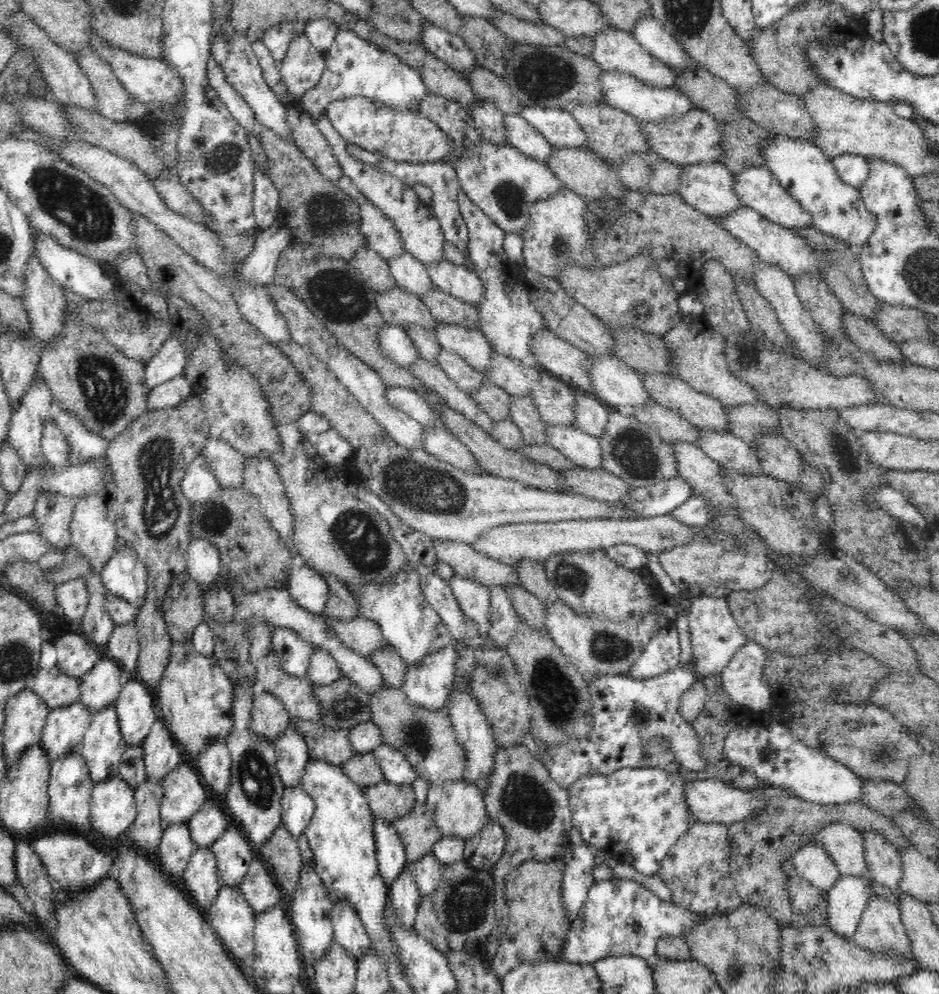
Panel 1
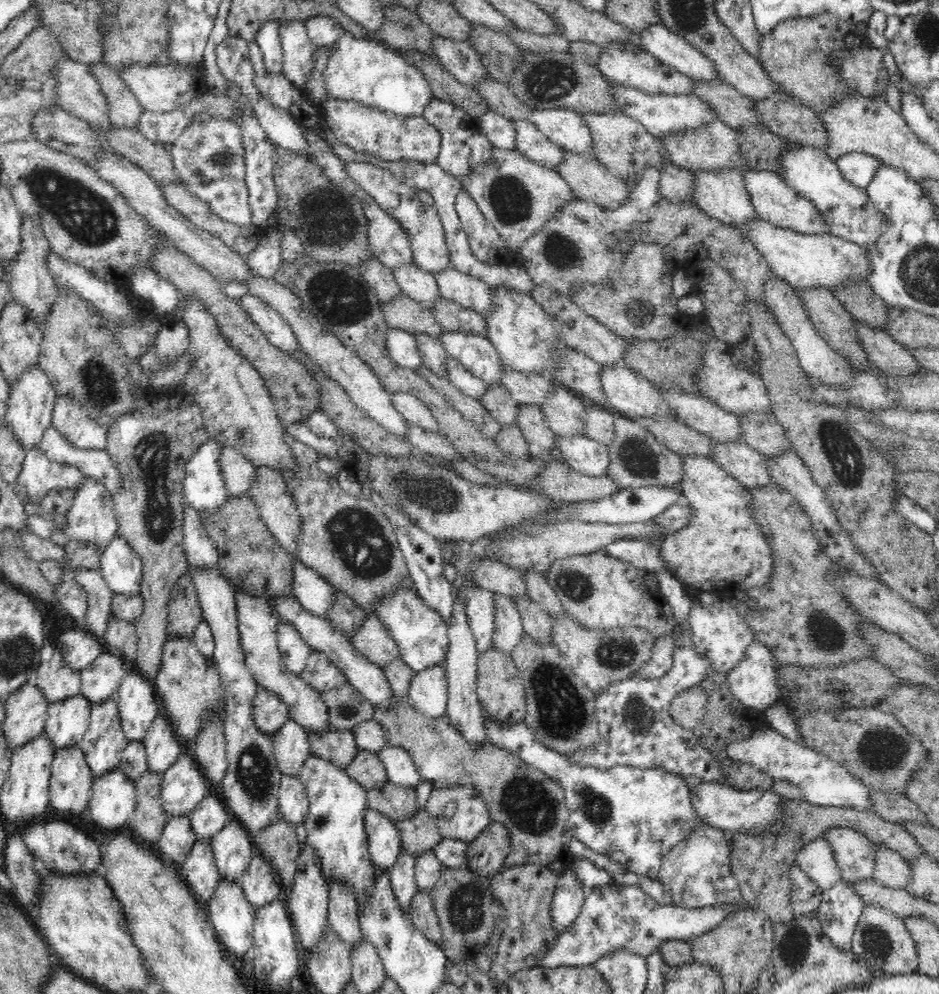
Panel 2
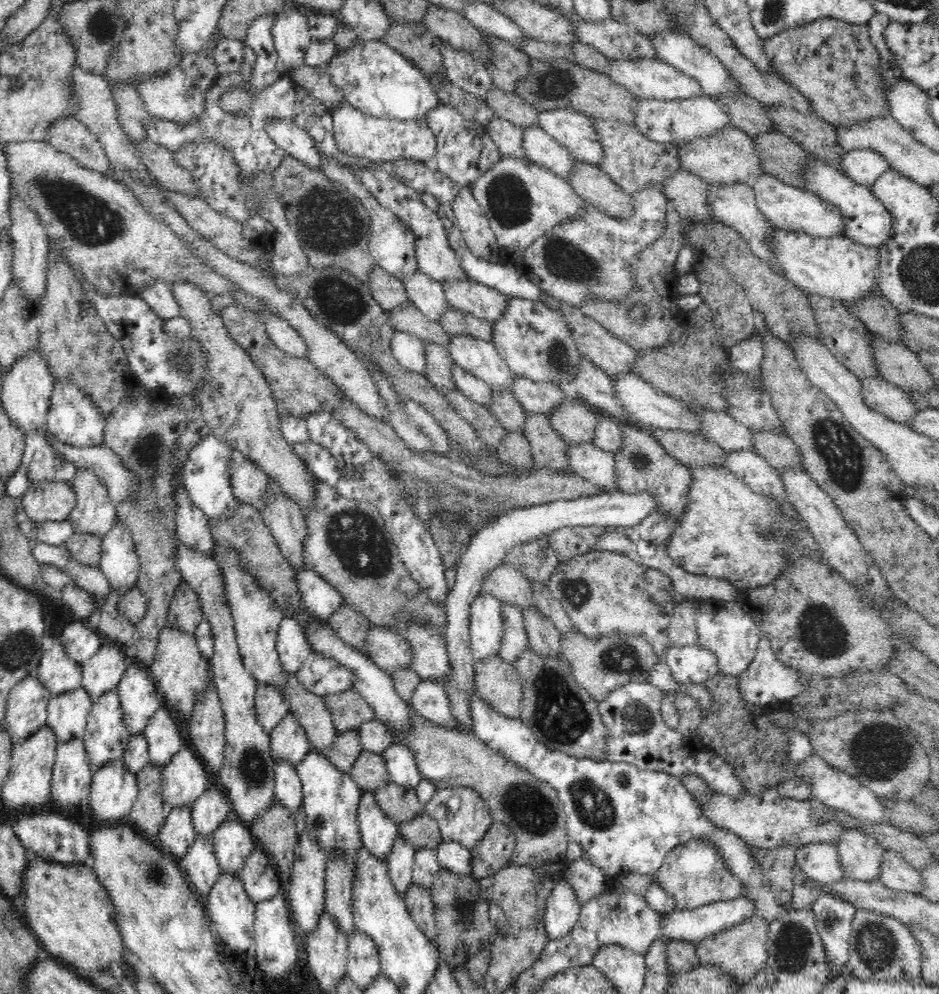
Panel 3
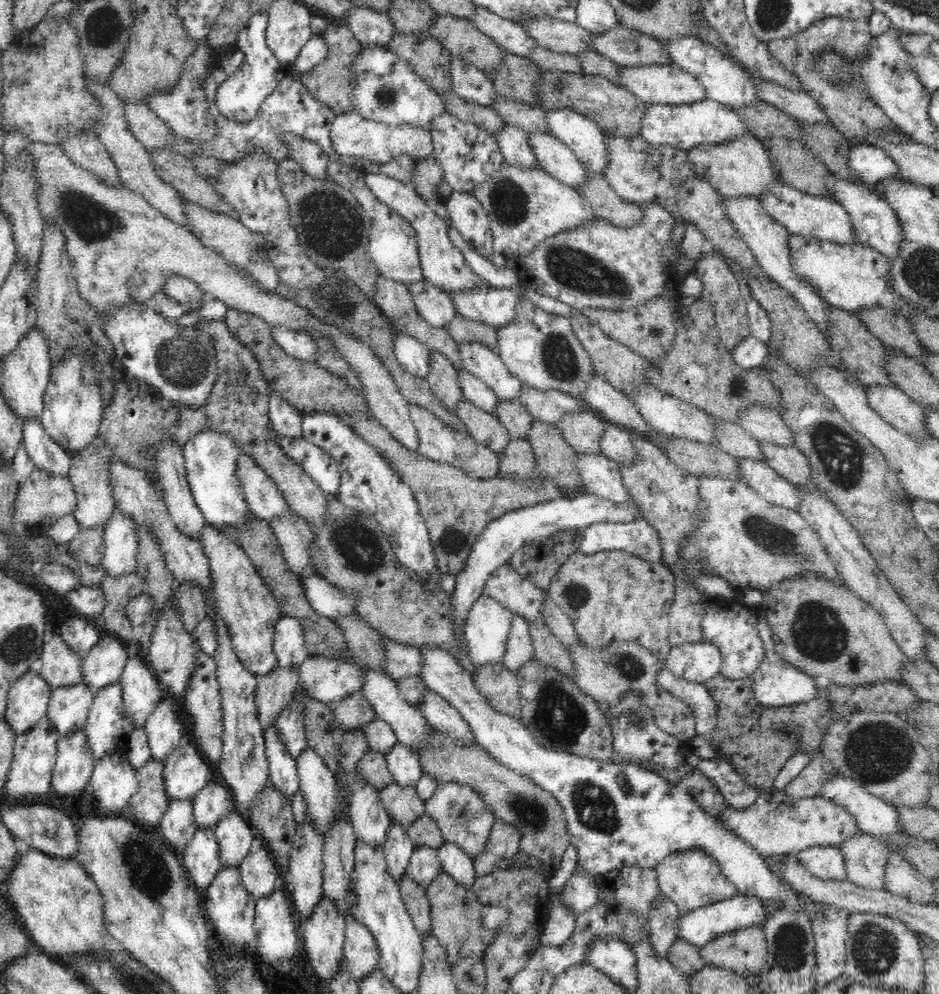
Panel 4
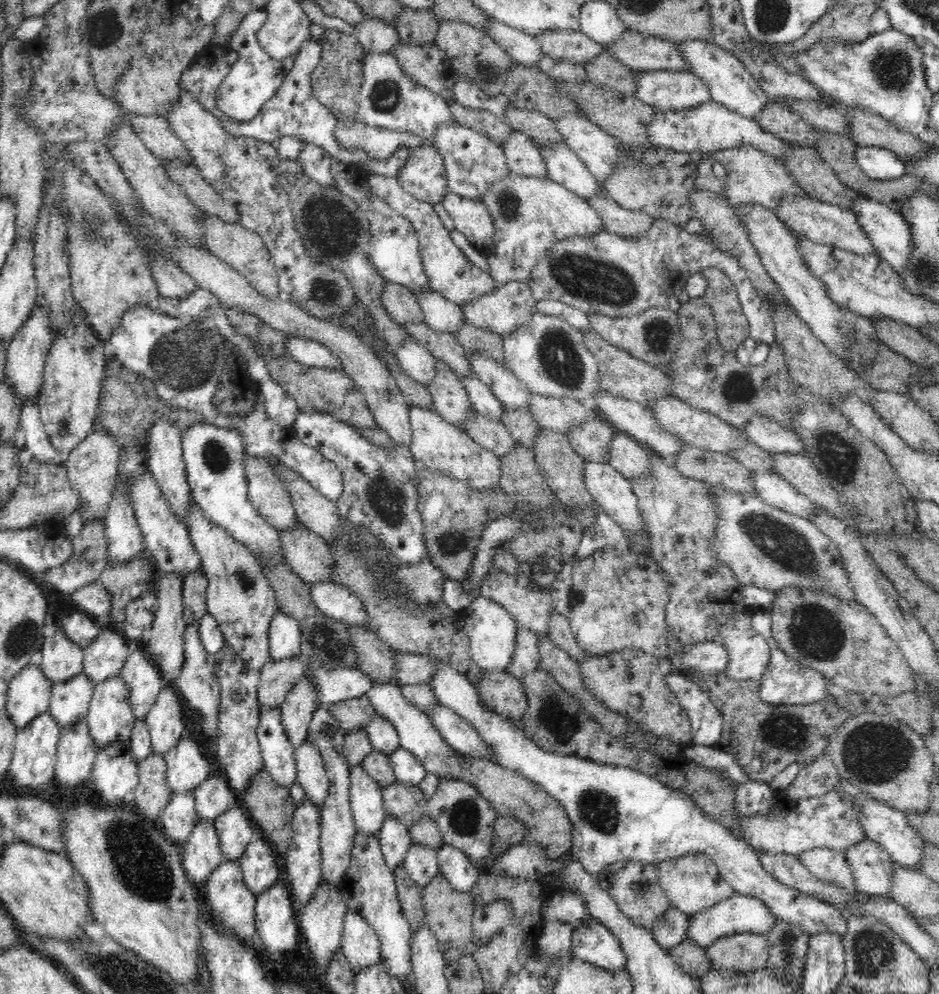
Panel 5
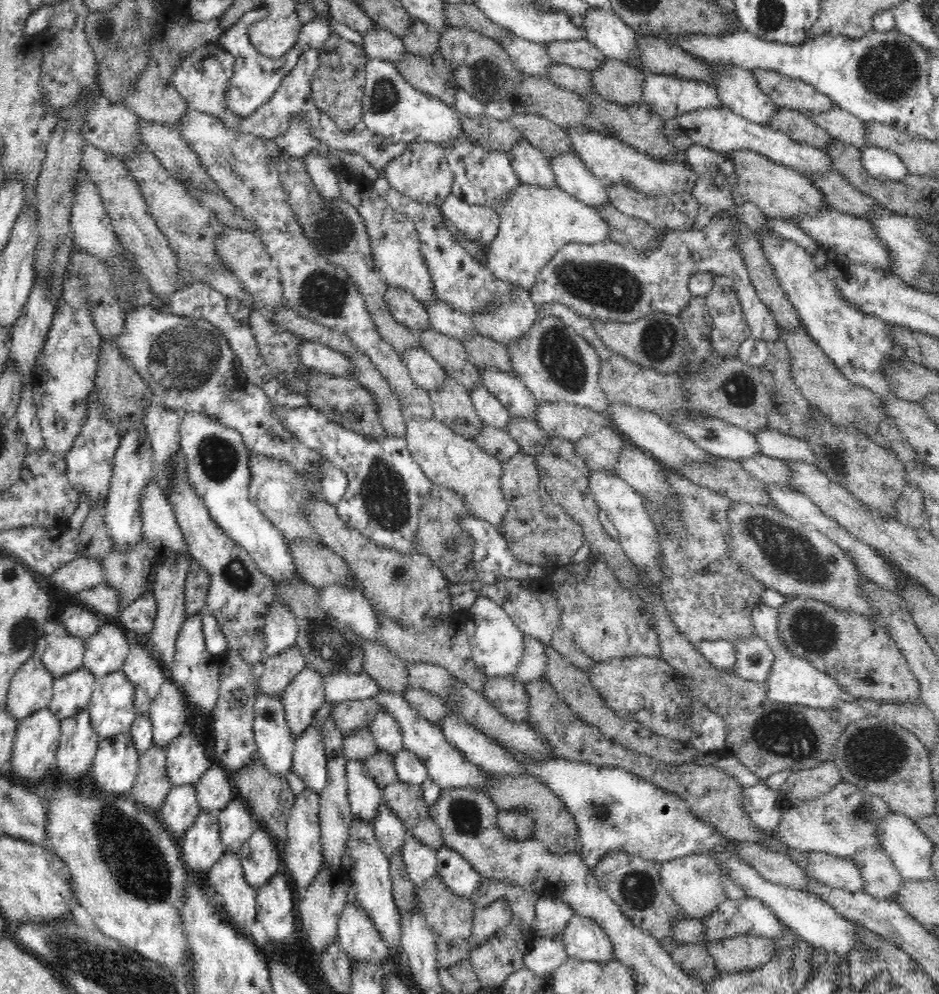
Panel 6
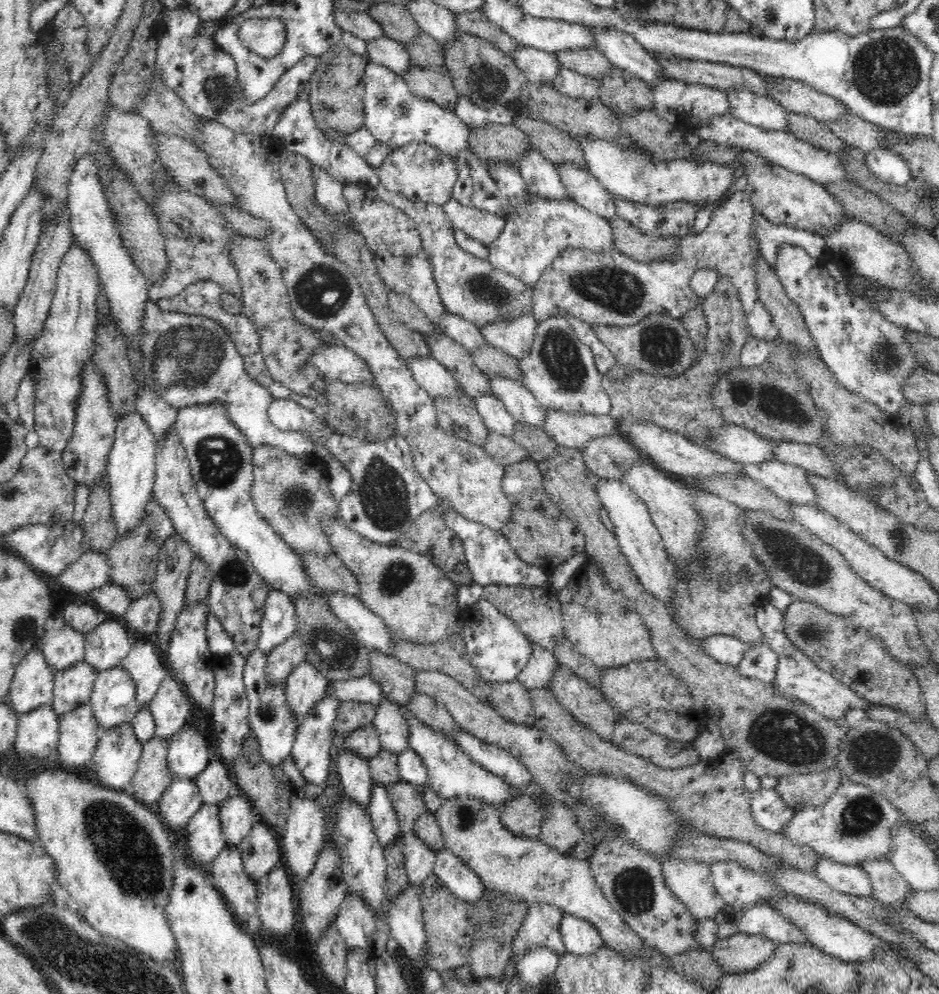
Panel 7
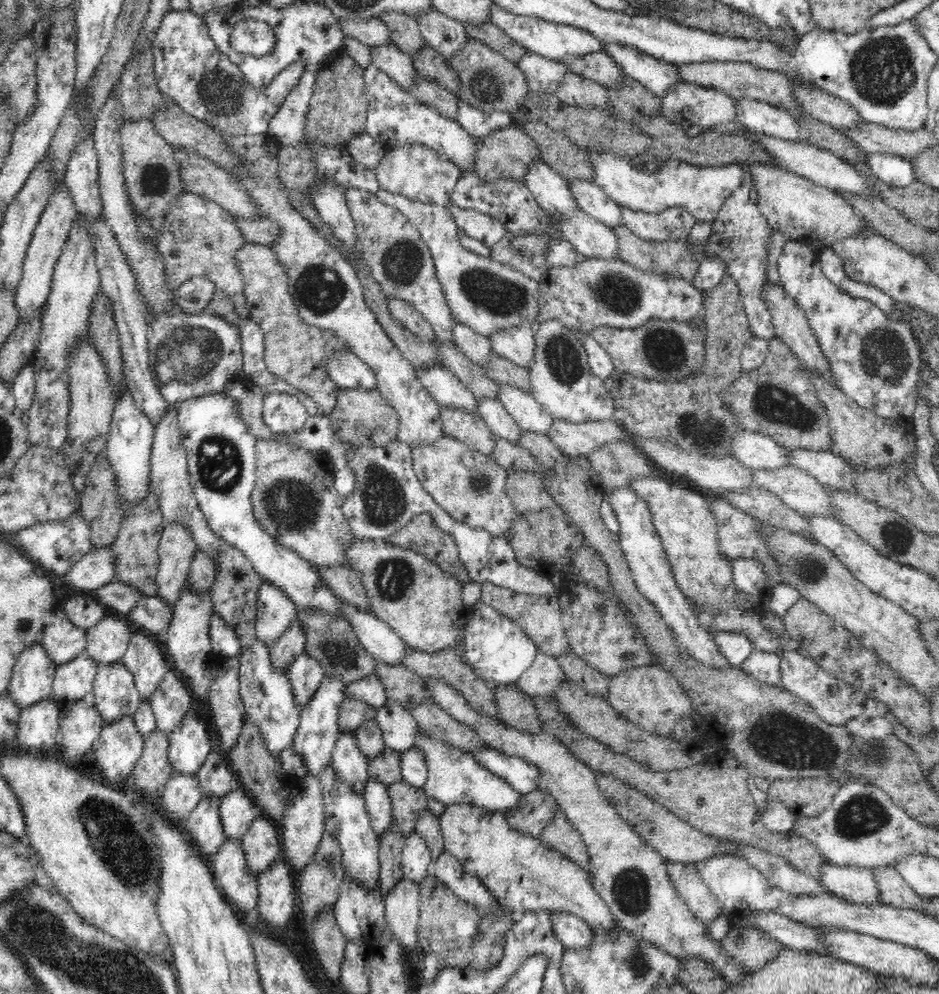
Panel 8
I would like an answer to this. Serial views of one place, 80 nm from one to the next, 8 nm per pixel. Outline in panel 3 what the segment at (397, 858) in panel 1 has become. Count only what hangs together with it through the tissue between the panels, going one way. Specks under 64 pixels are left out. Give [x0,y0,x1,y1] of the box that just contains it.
[357,790,399,860]

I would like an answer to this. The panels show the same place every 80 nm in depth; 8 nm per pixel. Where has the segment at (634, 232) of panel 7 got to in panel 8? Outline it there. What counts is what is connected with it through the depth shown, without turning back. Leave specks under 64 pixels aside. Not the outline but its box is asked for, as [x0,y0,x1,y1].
[612,224,699,283]

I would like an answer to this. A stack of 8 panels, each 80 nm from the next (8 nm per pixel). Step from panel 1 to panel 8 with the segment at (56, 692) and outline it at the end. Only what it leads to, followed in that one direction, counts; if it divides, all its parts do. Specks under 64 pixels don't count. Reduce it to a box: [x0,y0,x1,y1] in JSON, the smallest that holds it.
[39,612,87,666]

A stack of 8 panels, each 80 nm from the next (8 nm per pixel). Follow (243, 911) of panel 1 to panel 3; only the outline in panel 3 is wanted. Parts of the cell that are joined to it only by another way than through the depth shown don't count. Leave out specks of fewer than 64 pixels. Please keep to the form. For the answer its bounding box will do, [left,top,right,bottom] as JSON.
[204,873,256,952]

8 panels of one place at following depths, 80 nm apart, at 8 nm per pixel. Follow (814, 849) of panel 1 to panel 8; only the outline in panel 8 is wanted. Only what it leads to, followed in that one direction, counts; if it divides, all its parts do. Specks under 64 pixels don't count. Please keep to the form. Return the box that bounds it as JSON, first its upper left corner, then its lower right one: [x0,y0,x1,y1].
[820,862,881,906]

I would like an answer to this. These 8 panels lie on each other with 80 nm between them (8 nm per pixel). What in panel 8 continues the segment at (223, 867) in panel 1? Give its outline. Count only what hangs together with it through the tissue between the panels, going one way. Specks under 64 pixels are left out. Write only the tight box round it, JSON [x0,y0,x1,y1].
[219,784,259,840]

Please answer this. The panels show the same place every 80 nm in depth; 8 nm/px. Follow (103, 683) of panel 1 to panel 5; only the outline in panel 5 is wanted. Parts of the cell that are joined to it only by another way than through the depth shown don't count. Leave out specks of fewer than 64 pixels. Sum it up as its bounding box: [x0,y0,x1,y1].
[83,625,133,684]

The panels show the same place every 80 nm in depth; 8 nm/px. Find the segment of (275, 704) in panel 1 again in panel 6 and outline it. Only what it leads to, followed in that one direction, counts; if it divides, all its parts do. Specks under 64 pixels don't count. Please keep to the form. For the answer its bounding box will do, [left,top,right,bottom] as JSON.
[258,646,305,698]

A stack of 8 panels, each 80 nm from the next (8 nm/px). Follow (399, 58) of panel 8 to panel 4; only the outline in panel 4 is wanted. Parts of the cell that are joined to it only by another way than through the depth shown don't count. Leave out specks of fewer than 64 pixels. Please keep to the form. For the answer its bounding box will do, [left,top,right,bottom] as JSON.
[344,4,395,47]

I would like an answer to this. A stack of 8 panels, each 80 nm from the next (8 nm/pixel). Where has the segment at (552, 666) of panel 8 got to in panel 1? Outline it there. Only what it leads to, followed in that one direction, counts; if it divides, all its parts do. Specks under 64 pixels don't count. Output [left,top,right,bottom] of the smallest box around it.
[488,586,520,648]

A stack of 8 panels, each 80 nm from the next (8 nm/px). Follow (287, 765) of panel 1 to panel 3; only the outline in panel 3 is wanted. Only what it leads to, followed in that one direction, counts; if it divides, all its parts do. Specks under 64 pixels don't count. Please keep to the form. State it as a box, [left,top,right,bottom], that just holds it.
[270,712,312,768]

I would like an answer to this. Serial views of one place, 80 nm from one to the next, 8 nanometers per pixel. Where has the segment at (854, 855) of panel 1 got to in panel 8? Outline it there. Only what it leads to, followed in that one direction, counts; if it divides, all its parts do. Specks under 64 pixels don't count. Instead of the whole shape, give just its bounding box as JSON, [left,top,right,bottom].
[872,866,923,910]

